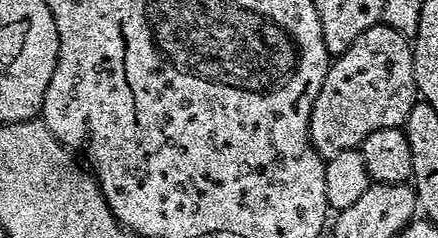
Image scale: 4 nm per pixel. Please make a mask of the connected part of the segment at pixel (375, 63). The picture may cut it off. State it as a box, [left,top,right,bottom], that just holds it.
[309,21,419,160]

